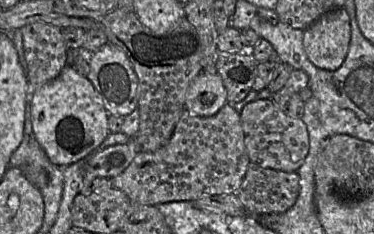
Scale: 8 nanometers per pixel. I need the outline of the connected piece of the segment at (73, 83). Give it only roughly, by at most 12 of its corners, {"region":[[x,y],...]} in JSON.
{"region":[[64,66],[34,91],[34,135],[58,167],[110,134],[87,77]]}

